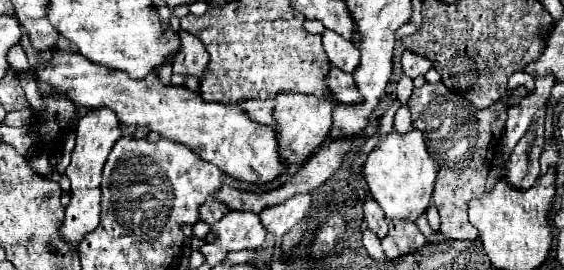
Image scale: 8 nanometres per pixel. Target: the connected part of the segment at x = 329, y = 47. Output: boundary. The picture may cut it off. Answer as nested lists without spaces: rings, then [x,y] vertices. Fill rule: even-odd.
[[[325,29],[321,33],[323,39],[323,49],[331,61],[331,65],[337,65],[339,69],[353,73],[355,65],[359,63],[359,49],[355,49],[355,45],[351,45],[351,41],[343,39],[341,35],[337,35],[335,31]]]

